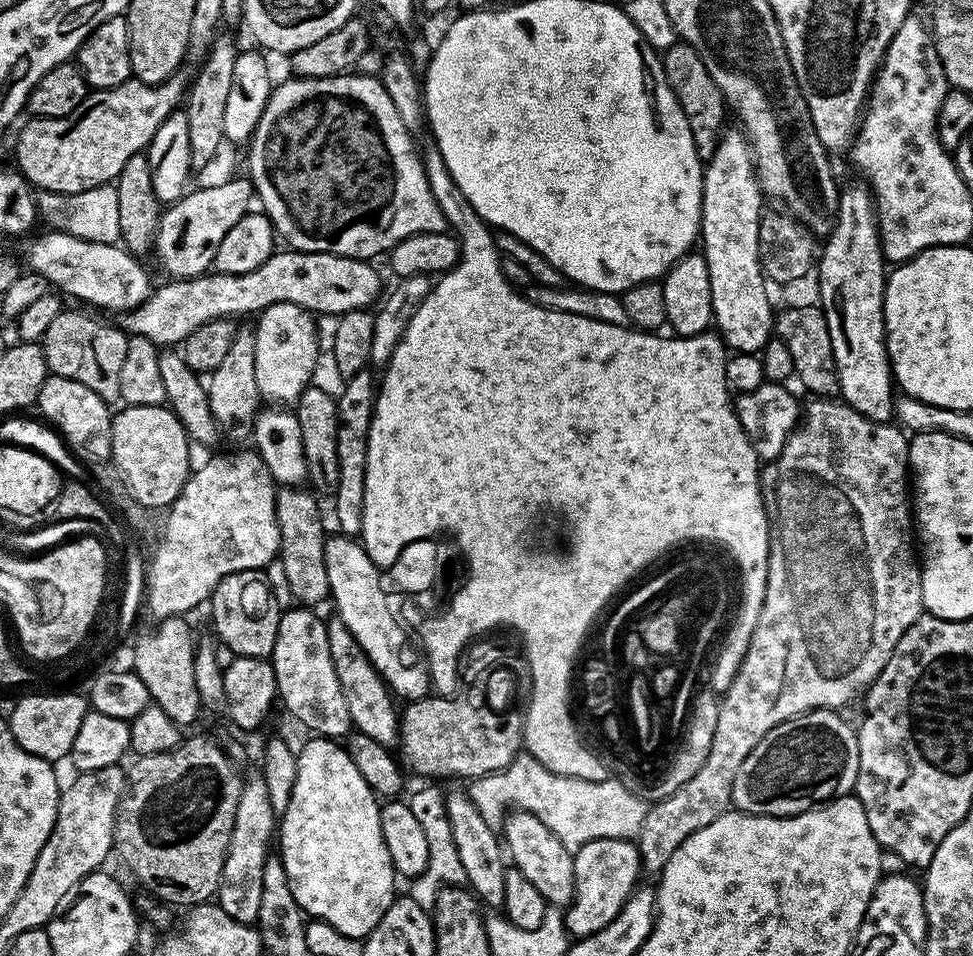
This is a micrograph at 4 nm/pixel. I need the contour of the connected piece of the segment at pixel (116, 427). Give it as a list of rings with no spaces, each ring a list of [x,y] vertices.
[[[124,406],[121,412],[117,411],[112,417],[112,459],[120,471],[120,476],[126,482],[128,493],[132,495],[145,510],[152,508],[167,509],[171,506],[182,486],[188,481],[188,447],[190,441],[184,431],[182,422],[167,406]]]

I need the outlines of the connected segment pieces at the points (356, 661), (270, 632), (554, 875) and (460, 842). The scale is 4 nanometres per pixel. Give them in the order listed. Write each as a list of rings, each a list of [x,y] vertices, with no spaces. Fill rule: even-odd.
[[[333,615],[331,619],[327,621],[330,658],[333,659],[334,671],[338,676],[343,697],[346,698],[352,728],[385,746],[395,745],[400,735],[400,716],[393,693],[362,650],[362,646],[358,646],[358,638],[354,638],[354,634],[346,630],[346,622],[342,622],[338,615]]]
[[[235,572],[226,578],[212,591],[212,624],[220,635],[220,640],[236,656],[271,657],[274,642],[278,635],[278,624],[282,605],[276,601],[270,585],[264,581],[265,573]]]
[[[513,811],[504,821],[502,840],[511,863],[530,878],[530,883],[549,905],[567,906],[572,903],[572,895],[576,893],[573,853],[568,852],[566,846],[562,846],[562,842],[558,842],[558,838],[554,838],[552,831],[538,822],[534,814]]]
[[[460,790],[460,792],[452,793],[449,791],[444,805],[450,822],[450,830],[454,834],[454,846],[458,850],[458,858],[468,875],[467,887],[487,907],[489,904],[494,908],[492,910],[503,909],[506,894],[506,856],[502,851],[502,840],[497,829],[491,828],[486,822],[486,818],[482,818],[482,814],[474,806],[467,791]]]

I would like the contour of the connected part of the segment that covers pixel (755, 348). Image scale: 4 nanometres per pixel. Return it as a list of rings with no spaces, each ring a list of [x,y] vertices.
[[[725,131],[712,157],[707,157],[702,190],[700,236],[710,274],[710,298],[715,331],[733,353],[759,353],[774,336],[774,311],[766,298],[764,267],[760,264],[758,230],[765,211],[764,189],[757,179],[752,150],[743,131]]]

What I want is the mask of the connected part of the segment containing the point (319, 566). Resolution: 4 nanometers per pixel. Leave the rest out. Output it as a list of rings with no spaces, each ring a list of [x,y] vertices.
[[[284,486],[276,493],[276,517],[280,527],[278,565],[284,571],[284,580],[296,599],[293,601],[304,606],[317,606],[330,596],[324,549],[326,531],[324,532],[324,520],[320,517],[320,504],[315,498],[317,499],[304,486]]]

